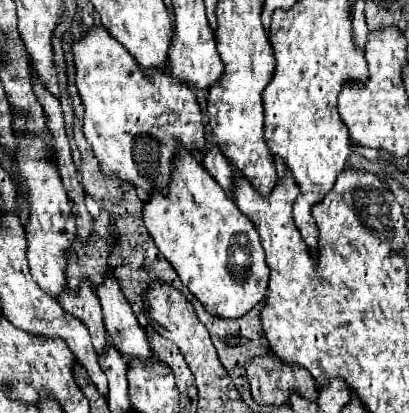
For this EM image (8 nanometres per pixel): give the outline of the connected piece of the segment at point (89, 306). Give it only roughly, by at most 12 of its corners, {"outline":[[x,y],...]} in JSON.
{"outline":[[87,280],[79,292],[65,288],[57,300],[91,334],[97,354],[105,350],[101,304]]}

